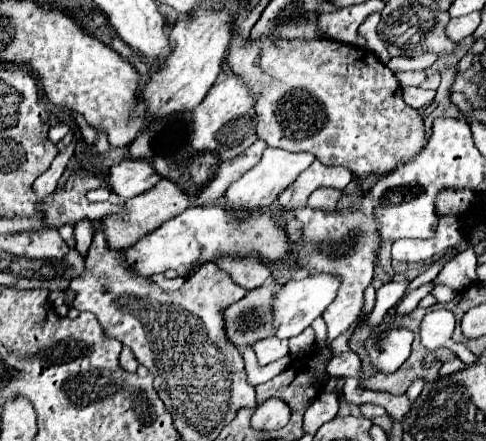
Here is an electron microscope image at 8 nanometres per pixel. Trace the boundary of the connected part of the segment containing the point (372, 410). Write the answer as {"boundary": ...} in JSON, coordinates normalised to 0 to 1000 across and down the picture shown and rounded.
{"boundary":[[[767,914],[739,918],[739,927],[743,927],[743,937],[747,937],[751,946],[759,946],[759,950],[767,950],[767,946],[800,946],[800,941],[792,937],[792,927],[784,927],[780,918],[767,918]]]}

